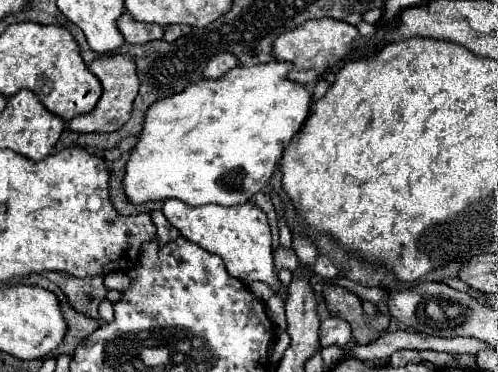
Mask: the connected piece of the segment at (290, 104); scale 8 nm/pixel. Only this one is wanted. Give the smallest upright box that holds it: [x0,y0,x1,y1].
[124,61,312,207]

